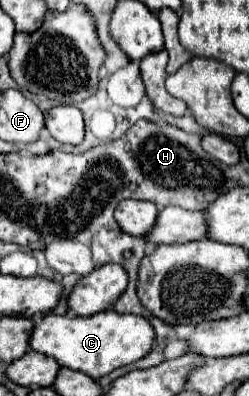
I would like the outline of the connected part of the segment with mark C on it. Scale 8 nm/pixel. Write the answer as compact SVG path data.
M105 310L85 318L69 314L45 314L39 324L35 322L35 328L29 338L29 348L55 358L59 366L85 372L87 376L97 380L113 372L115 368L133 364L135 360L143 358L153 348L153 340L155 332L145 318Z

